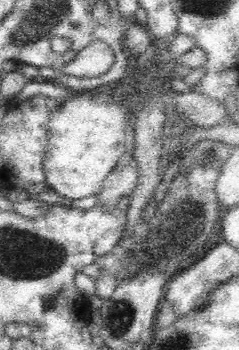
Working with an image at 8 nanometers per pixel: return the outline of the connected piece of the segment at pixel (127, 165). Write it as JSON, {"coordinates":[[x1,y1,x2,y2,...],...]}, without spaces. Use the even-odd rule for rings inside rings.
{"coordinates":[[127,151,123,155,123,159,119,161,119,165,105,179,105,183,103,183,103,187,101,187,99,195,97,195,97,205,101,205,103,209,111,211,121,199,131,197,131,193,135,191,137,183,139,183,137,161]]}

